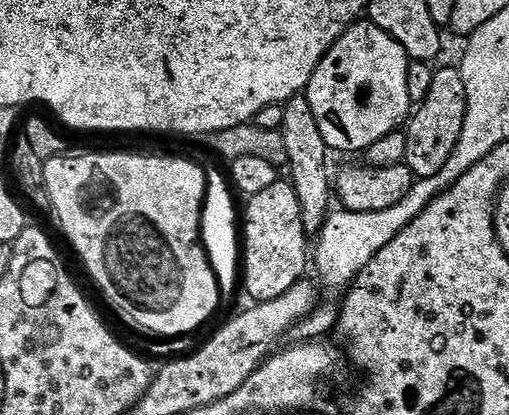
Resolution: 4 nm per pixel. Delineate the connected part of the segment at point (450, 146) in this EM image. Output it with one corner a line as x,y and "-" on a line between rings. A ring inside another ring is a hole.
438,69
433,76
431,92
424,102
420,103
418,110
421,111
412,115
407,126
408,146
405,157
408,169
418,179
428,180
435,177
445,167
447,160
451,160
451,156
457,150
457,141
461,138
466,109
467,95
460,69

